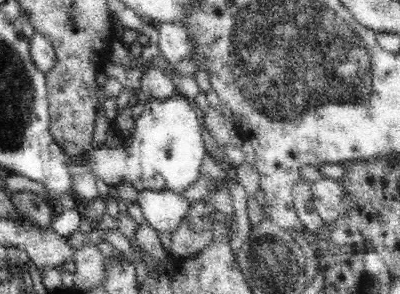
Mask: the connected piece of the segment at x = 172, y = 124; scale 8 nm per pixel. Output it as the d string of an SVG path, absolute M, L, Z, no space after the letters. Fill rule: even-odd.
M178 93L164 102L148 100L145 110L136 119L129 148L115 150L103 145L86 156L94 176L101 176L109 186L127 176L138 193L147 190L183 193L199 180L206 155L199 115L194 104Z

